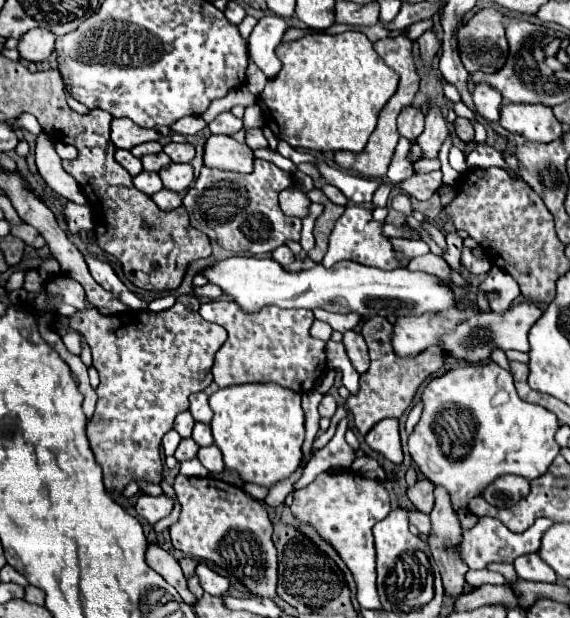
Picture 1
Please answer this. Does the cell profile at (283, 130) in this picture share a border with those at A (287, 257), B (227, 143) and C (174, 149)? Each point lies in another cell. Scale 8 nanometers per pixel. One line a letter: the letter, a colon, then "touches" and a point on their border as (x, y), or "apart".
A: apart
B: apart
C: apart

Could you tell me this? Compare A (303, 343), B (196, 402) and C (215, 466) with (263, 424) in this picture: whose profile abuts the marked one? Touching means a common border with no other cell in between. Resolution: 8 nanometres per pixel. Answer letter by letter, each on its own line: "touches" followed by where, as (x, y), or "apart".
A: touches (263, 382)
B: touches (211, 410)
C: touches (221, 454)

